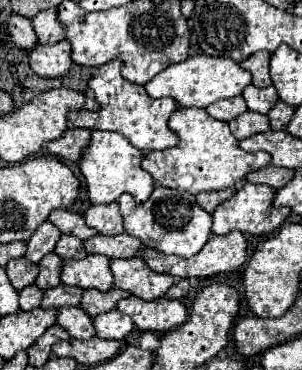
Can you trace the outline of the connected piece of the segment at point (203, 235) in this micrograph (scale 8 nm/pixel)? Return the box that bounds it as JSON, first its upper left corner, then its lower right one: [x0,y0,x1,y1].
[117,185,211,257]

